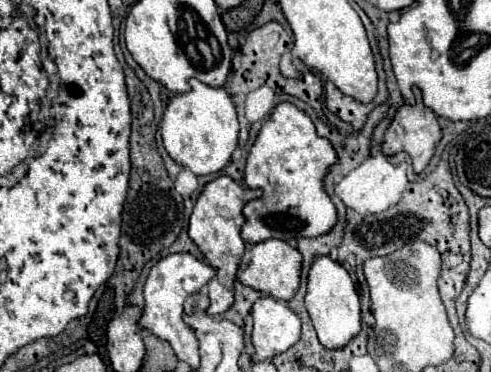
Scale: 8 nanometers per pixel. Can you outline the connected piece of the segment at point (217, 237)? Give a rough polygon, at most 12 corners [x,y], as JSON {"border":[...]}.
{"border":[[231,177],[205,185],[189,237],[217,269],[211,317],[233,305],[245,203],[261,191]]}

